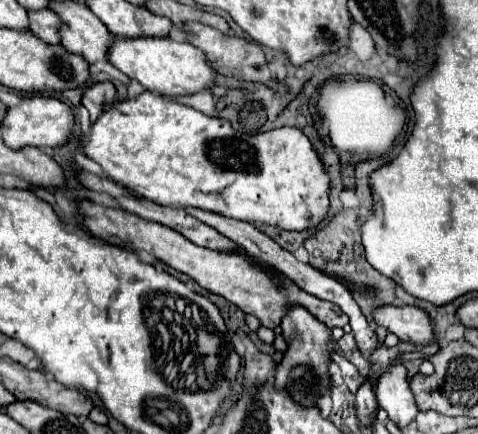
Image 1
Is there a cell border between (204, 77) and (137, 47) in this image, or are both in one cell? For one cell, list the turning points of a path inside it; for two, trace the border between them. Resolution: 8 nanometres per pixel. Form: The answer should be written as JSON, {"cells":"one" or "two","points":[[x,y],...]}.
{"cells":"one","points":[[139,47]]}

